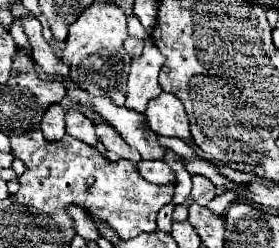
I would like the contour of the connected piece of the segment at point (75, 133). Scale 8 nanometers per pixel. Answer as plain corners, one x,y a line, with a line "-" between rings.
78,108
66,110
64,120
66,120
66,134
70,134
72,138
78,138
90,146
96,146
98,138
94,134
94,124

